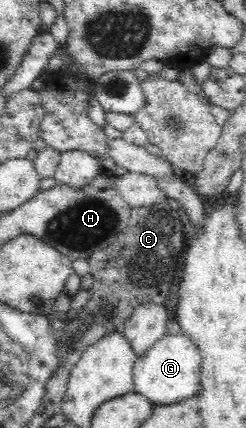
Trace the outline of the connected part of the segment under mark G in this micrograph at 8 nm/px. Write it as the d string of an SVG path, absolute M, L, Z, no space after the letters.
M184 333L165 334L136 359L133 383L137 393L146 397L152 406L171 405L198 396L201 392L201 356L198 347Z

